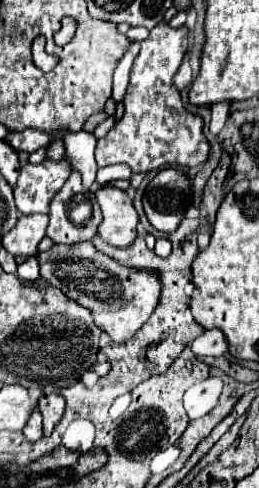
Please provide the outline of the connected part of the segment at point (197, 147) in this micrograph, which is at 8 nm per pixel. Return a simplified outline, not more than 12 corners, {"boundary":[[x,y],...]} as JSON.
{"boundary":[[153,27],[97,141],[99,167],[133,173],[209,159],[203,119],[173,77],[189,29]]}

